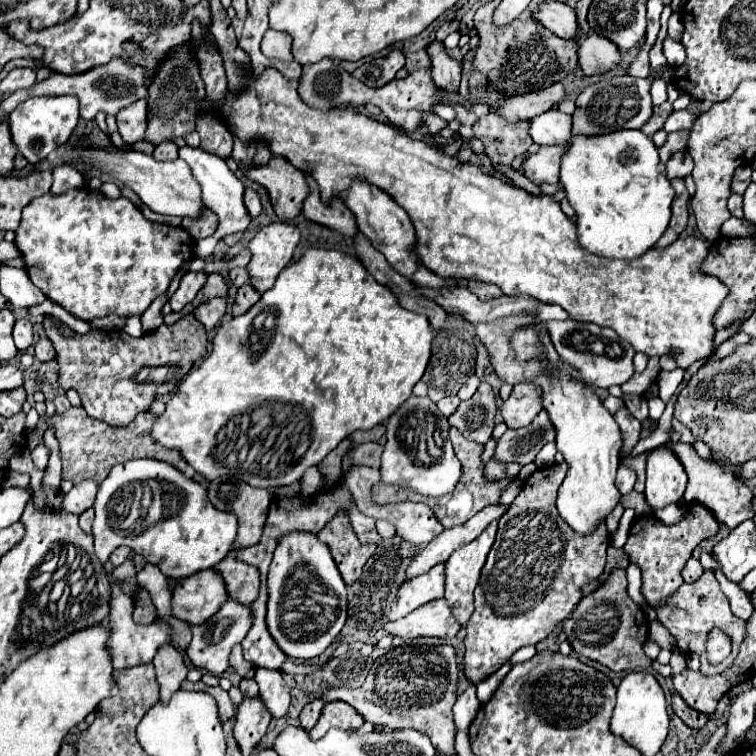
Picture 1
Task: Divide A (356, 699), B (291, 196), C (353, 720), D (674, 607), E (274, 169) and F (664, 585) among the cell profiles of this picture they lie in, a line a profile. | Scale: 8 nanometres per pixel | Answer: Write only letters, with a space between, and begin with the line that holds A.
A
B E
C
D
F

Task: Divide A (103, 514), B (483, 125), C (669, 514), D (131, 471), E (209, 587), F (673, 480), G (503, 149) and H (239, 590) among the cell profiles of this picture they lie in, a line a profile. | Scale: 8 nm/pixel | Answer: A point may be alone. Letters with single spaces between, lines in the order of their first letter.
A D
B G
C
E
F
H

